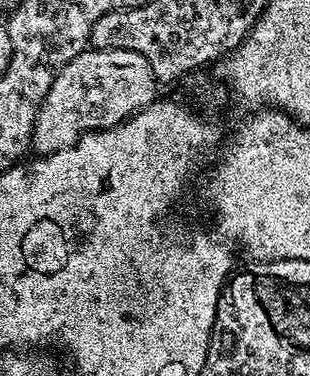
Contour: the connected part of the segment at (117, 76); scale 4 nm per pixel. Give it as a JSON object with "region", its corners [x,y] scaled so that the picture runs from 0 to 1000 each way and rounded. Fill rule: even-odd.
{"region":[[[358,128],[265,138],[245,154],[232,154],[232,165],[206,173],[177,202],[129,282],[123,311],[110,319],[110,348],[90,364],[94,380],[103,394],[113,394],[123,415],[165,415],[174,404],[235,394],[268,362],[348,340],[374,340],[419,316],[435,298],[500,274],[513,253],[510,242],[516,242],[516,226],[490,197],[490,176],[477,176],[477,165],[452,144],[426,133],[361,133]]]}

